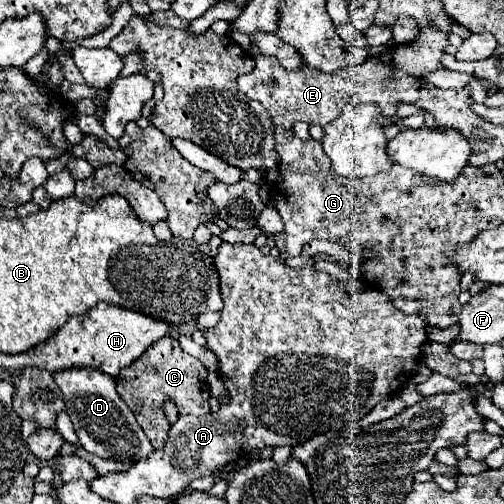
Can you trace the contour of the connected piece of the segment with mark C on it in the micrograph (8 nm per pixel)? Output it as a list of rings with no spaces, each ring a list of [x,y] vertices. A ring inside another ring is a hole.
[[[160,338],[154,342],[138,360],[120,370],[116,378],[116,390],[120,398],[132,408],[142,430],[150,438],[154,450],[162,450],[168,440],[168,416],[164,414],[164,402],[172,400],[178,408],[178,414],[204,416],[210,414],[210,386],[208,370],[204,364],[182,350],[176,338]]]

